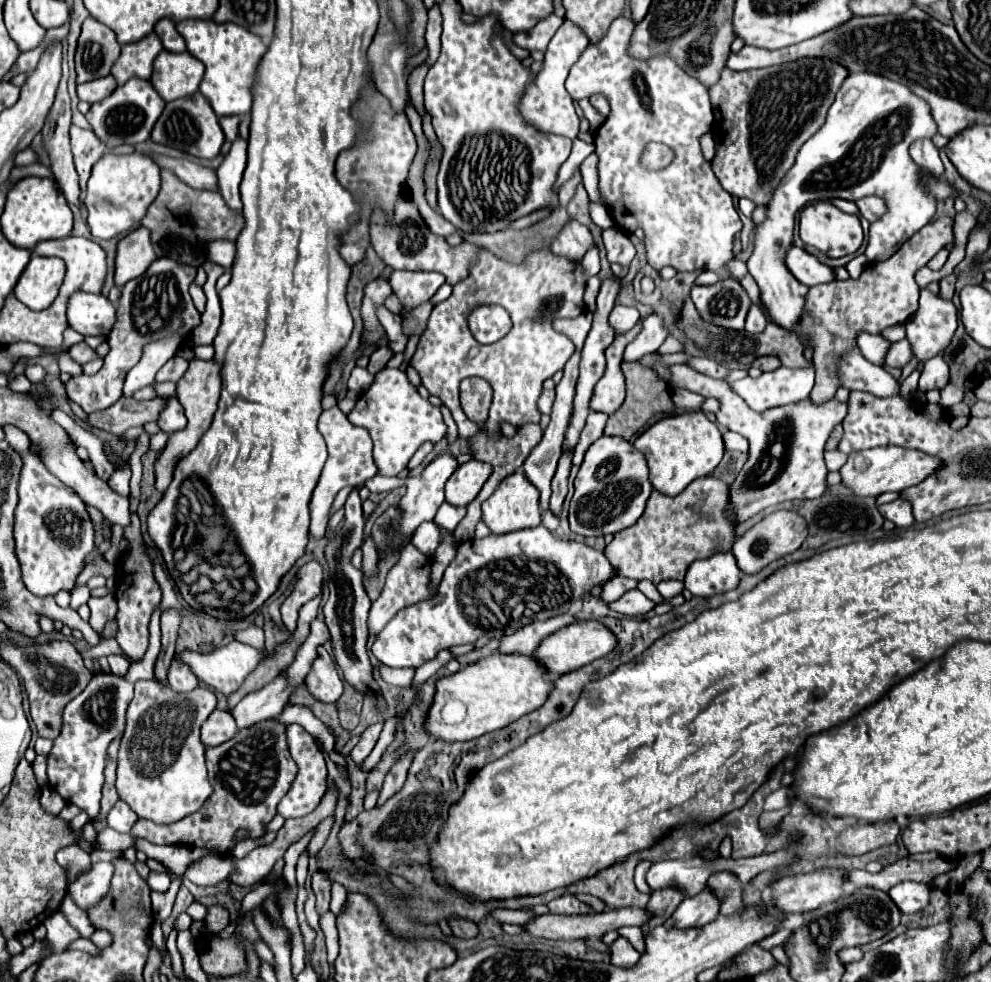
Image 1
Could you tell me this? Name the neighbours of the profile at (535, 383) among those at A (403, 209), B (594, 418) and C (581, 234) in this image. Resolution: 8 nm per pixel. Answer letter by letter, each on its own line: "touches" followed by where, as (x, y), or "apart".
A: touches (469, 268)
B: apart
C: touches (563, 256)

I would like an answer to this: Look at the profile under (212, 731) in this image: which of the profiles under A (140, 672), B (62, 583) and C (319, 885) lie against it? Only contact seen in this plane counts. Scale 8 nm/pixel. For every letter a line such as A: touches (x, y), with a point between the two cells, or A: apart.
A: apart
B: apart
C: apart

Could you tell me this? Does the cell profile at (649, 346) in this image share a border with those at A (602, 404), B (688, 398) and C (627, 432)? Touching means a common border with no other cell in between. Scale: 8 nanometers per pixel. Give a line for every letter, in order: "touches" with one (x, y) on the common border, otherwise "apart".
A: touches (633, 340)
B: apart
C: touches (631, 361)

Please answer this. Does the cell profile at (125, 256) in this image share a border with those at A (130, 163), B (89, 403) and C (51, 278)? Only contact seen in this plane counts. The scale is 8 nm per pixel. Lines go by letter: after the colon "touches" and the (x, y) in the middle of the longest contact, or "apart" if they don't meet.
A: touches (130, 231)
B: touches (141, 274)
C: apart

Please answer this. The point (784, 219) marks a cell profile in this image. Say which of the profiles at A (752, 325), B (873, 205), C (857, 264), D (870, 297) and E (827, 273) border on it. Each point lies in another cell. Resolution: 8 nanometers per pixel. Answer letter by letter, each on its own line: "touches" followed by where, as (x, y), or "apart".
A: touches (765, 314)
B: touches (880, 198)
C: touches (867, 258)
D: touches (904, 243)
E: touches (791, 270)

